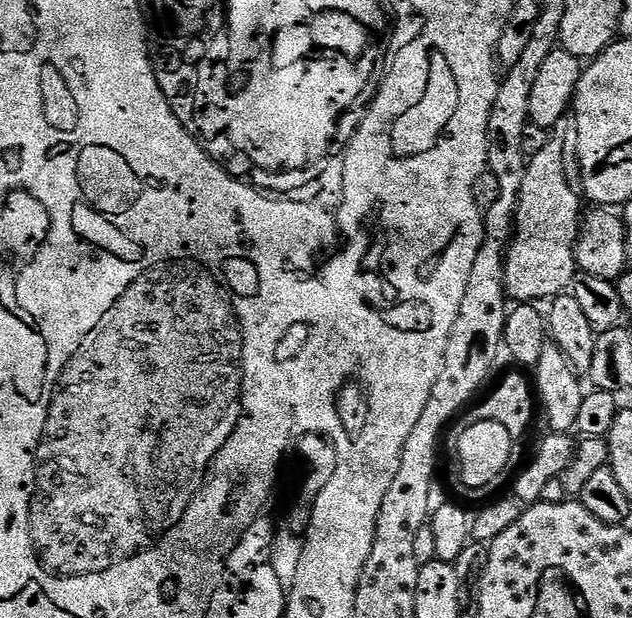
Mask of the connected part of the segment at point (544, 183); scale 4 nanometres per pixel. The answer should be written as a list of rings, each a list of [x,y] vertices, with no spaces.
[[[551,135],[540,154],[529,157],[514,215],[514,234],[506,253],[506,290],[514,302],[549,301],[561,296],[573,285],[576,275],[574,249],[578,247],[578,229],[584,215],[577,187],[570,188],[562,155],[568,140]]]

